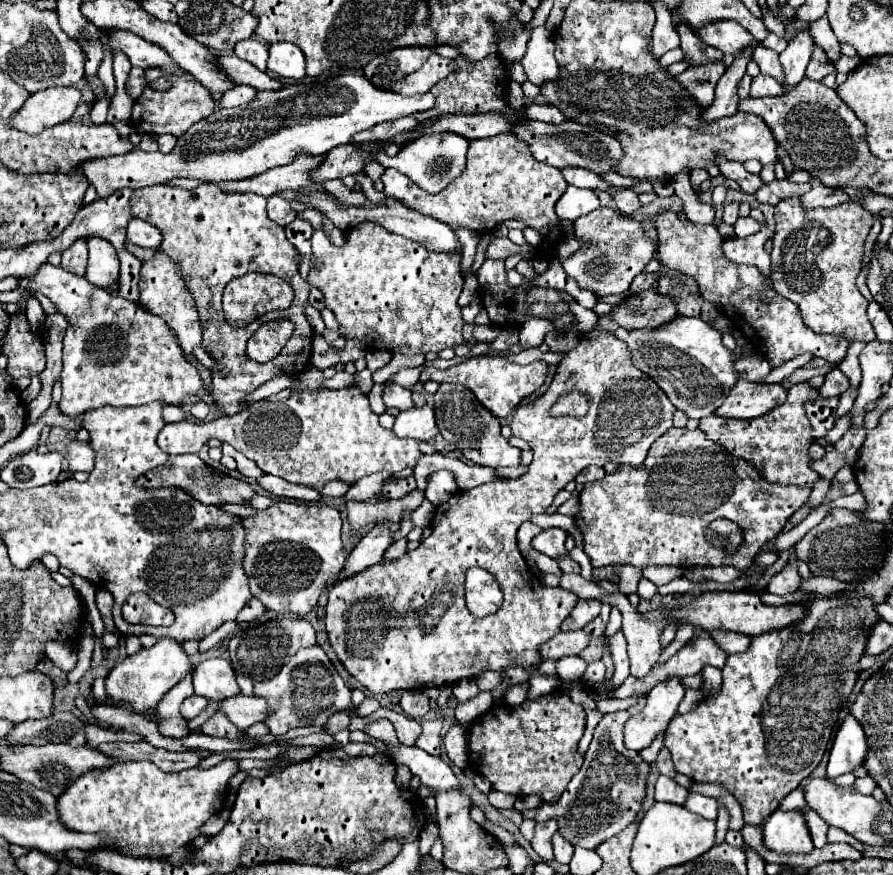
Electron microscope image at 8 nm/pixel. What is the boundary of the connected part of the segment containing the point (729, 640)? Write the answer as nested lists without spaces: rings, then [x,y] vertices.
[[[710,634],[714,638],[714,642],[726,650],[728,654],[734,654],[734,652],[744,652],[748,650],[750,646],[750,638],[748,636],[742,636],[742,634]]]

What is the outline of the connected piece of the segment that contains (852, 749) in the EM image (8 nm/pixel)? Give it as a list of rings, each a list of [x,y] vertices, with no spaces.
[[[848,714],[834,738],[830,760],[828,760],[828,778],[836,778],[840,774],[852,772],[866,758],[868,746],[864,738],[862,726],[856,722],[852,714]]]

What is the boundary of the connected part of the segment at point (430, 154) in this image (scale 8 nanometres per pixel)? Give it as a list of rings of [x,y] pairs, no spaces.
[[[442,132],[442,134],[430,134],[430,136],[424,134],[424,136],[416,138],[414,142],[406,144],[400,150],[400,154],[394,156],[394,158],[386,156],[386,152],[378,152],[378,148],[374,150],[374,156],[384,168],[396,168],[398,172],[406,174],[424,192],[438,194],[464,172],[464,168],[466,168],[466,150],[468,150],[468,140],[466,138],[462,138],[458,134]]]

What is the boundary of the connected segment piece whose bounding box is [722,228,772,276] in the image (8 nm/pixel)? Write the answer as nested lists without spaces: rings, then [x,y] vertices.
[[[762,228],[760,232],[746,238],[736,236],[724,238],[722,252],[730,262],[736,264],[754,264],[765,276],[771,274],[770,254],[764,249],[764,242],[772,238],[772,232],[768,228]]]

